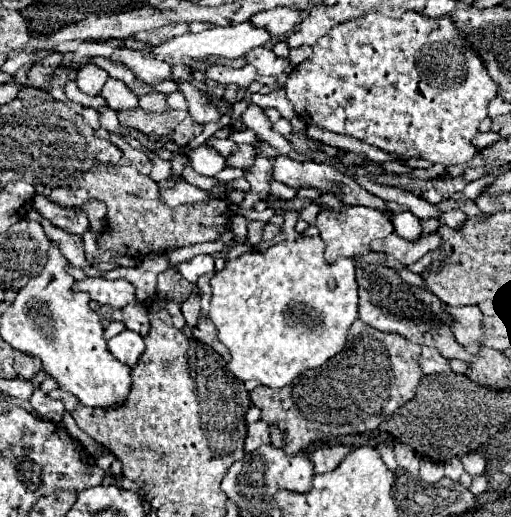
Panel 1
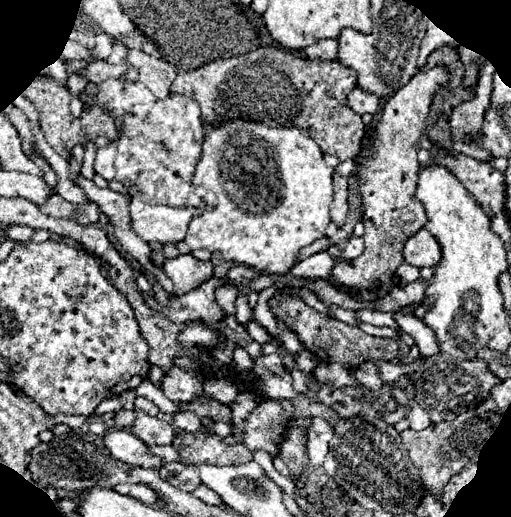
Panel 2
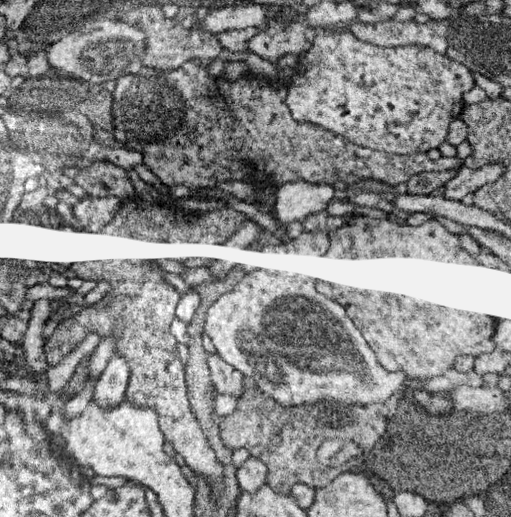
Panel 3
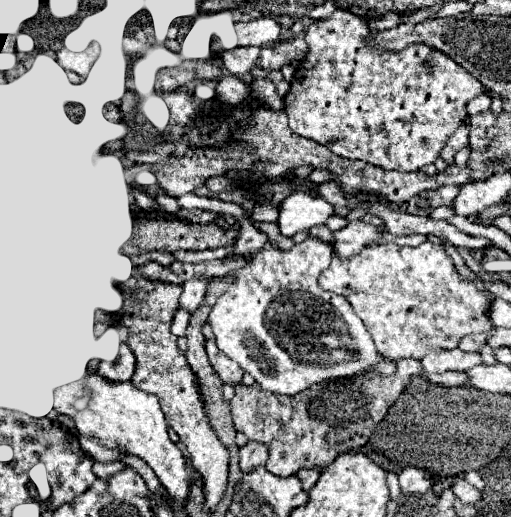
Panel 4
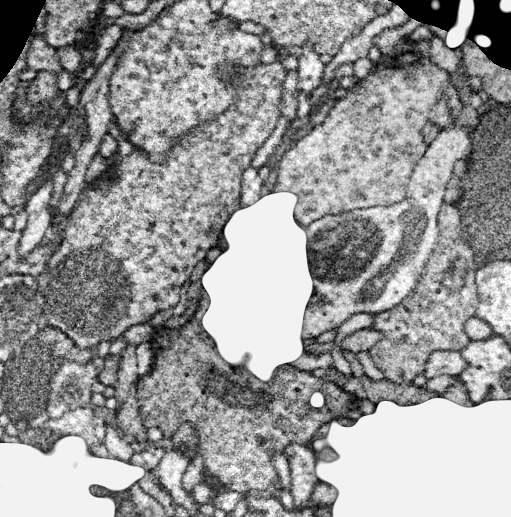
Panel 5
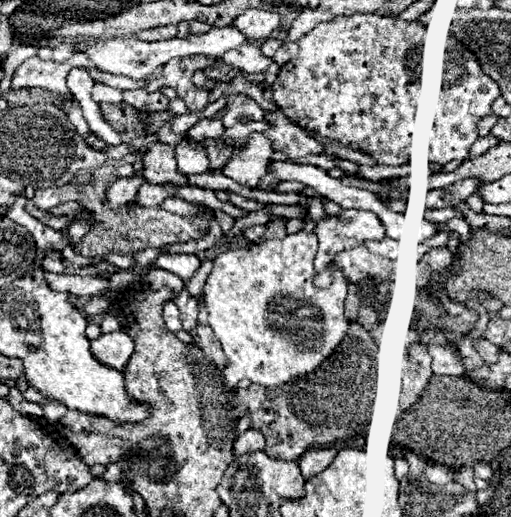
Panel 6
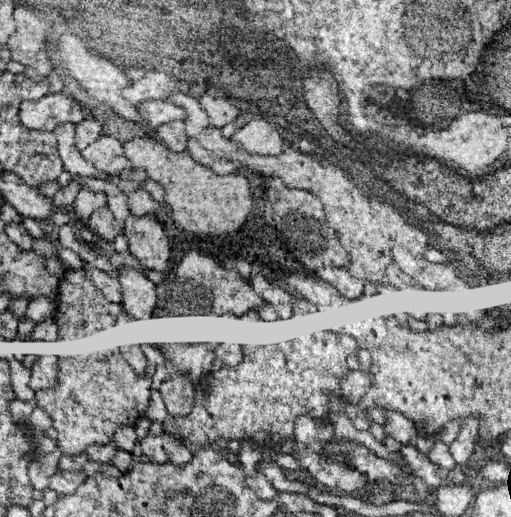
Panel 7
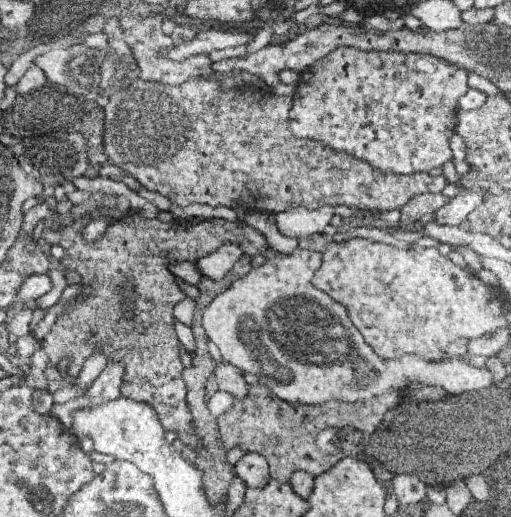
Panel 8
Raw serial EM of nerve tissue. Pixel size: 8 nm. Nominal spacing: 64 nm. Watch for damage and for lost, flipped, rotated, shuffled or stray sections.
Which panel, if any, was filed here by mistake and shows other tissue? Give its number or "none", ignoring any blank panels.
7

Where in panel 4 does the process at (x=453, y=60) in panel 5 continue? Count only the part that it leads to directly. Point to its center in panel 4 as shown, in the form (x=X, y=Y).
(x=504, y=314)

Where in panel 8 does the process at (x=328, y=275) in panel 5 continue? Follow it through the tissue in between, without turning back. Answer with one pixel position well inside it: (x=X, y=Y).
(x=315, y=354)

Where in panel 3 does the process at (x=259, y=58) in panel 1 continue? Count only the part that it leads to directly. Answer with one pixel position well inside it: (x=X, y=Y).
(x=236, y=41)

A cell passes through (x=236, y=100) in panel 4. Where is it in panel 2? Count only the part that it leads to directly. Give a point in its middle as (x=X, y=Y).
(x=186, y=421)

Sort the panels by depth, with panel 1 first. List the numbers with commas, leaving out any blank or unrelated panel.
1, 6, 2, 4, 3, 8, 5

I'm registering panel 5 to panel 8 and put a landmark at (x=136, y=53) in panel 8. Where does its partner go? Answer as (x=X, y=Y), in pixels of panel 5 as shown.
(x=18, y=265)

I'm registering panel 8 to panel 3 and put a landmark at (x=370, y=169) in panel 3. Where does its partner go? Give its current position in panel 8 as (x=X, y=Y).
(x=369, y=190)

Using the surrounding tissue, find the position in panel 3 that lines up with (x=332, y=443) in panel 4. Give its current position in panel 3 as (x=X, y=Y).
(x=331, y=458)

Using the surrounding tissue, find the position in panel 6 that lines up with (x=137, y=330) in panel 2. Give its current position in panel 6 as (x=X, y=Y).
(x=304, y=132)

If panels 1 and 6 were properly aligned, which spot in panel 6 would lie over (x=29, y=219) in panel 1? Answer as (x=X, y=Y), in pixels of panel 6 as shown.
(x=14, y=216)

